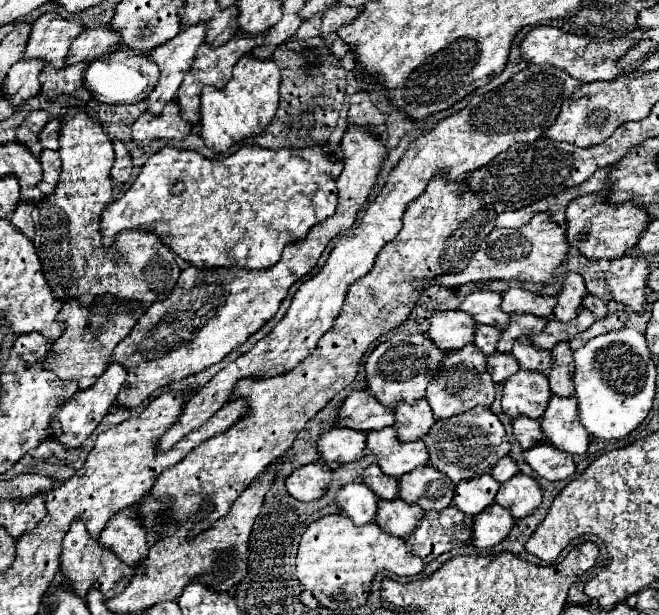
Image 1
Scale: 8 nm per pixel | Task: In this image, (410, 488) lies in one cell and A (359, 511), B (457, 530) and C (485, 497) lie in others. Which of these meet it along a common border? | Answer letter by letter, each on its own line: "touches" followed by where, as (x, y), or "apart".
A: apart
B: touches (439, 510)
C: touches (453, 494)

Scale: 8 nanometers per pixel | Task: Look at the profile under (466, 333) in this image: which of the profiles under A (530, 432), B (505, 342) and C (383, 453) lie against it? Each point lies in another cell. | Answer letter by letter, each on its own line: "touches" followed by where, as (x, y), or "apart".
A: apart
B: apart
C: apart

